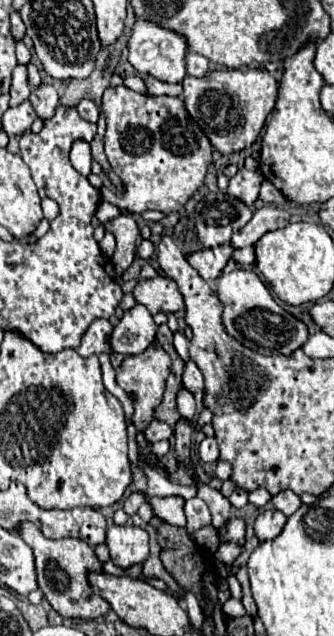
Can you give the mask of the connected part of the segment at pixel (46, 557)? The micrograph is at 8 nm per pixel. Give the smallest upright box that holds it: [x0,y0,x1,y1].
[17,522,111,620]

